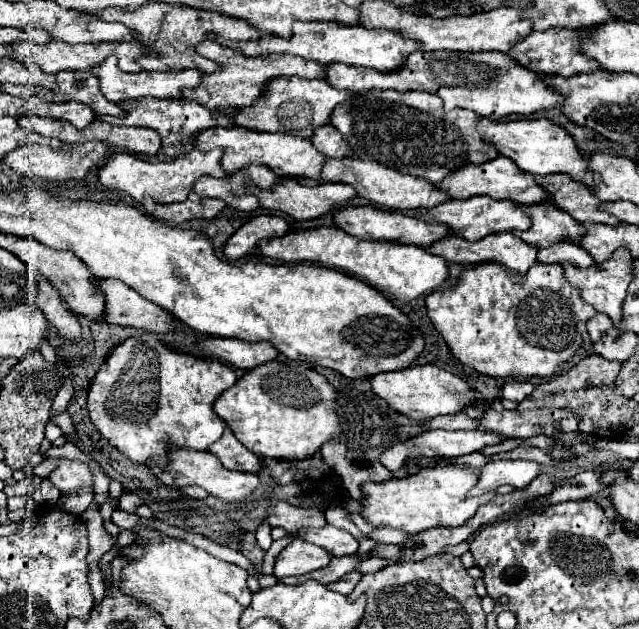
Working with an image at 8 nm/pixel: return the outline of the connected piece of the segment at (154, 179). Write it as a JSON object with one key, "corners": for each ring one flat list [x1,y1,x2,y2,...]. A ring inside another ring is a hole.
{"corners":[[213,148,209,152,191,150,187,156,179,156,169,162,145,162,137,154,113,154,107,164,99,170,99,182,113,190,127,192,133,200,141,202,145,196,151,196,157,204,173,204,187,200,195,180,203,174,211,174,215,178,227,178,229,174,221,168,223,148]]}

